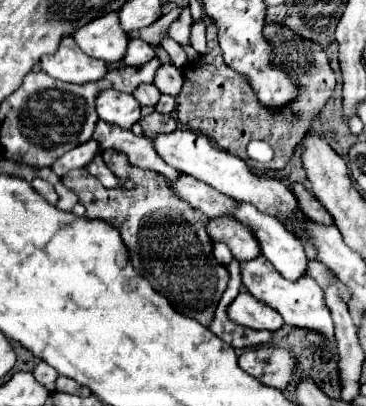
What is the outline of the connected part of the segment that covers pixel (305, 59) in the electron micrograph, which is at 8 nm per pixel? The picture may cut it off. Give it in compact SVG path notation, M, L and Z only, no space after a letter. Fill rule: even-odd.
M208 24L208 50L200 56L198 62L188 62L182 70L184 86L182 92L176 96L176 110L178 110L178 122L184 128L202 132L212 142L216 142L222 150L238 154L246 158L246 146L250 140L264 140L276 150L276 158L282 158L286 162L286 152L294 152L294 148L302 142L304 130L308 130L316 118L316 114L322 110L326 100L334 92L334 72L328 64L326 54L322 54L322 48L318 44L310 44L308 40L294 38L292 42L282 42L274 46L276 52L276 66L282 68L286 74L294 76L302 88L302 96L294 100L282 116L270 116L266 108L262 108L254 100L254 92L246 88L246 80L238 76L232 68L226 68L218 38L216 38L216 26Z

